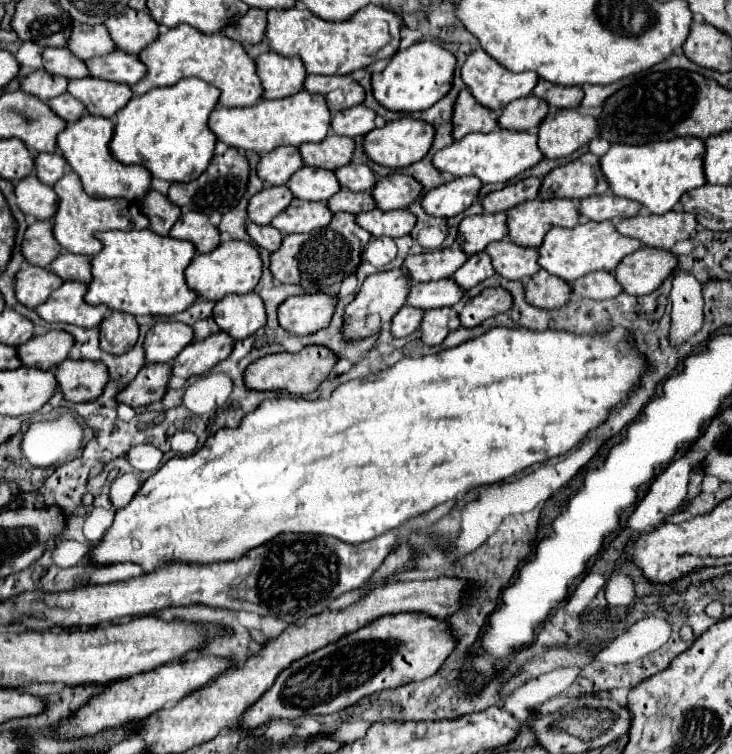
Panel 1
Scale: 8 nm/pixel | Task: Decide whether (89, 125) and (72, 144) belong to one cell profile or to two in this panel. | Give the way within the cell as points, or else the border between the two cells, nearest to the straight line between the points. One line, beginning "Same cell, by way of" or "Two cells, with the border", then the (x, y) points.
Same cell, by way of (77, 127), (69, 134)

